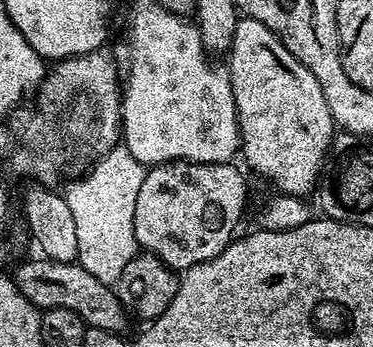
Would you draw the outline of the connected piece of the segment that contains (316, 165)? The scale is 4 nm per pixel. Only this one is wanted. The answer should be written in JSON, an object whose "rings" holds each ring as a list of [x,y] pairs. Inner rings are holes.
{"rings":[[[248,17],[238,18],[233,46],[227,58],[237,105],[237,120],[241,126],[239,151],[242,156],[245,154],[244,166],[265,179],[273,179],[280,194],[311,196],[309,194],[312,191],[314,194],[318,190],[319,180],[327,163],[327,152],[332,148],[335,138],[333,114],[331,109],[327,109],[327,100],[323,97],[323,89],[319,89],[319,81],[315,81],[313,74],[282,45],[278,35],[271,33],[271,29],[267,29],[259,21]]]}

